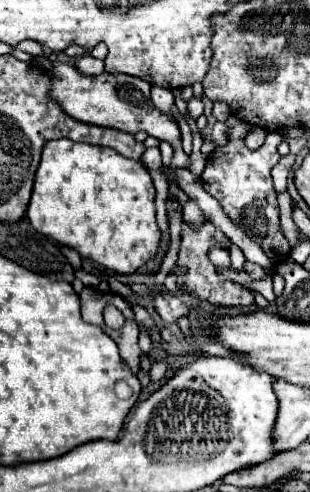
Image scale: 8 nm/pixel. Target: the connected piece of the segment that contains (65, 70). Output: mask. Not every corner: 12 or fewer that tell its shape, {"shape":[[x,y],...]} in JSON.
{"shape":[[51,70],[48,97],[76,121],[146,131],[190,167],[178,125],[148,81],[122,73]]}

